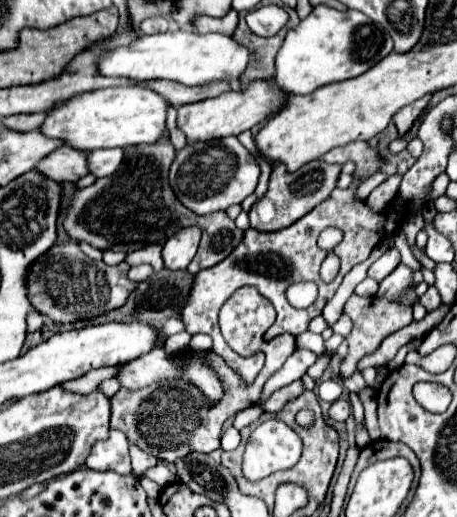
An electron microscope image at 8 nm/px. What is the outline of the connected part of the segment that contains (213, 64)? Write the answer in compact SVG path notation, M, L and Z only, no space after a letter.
M169 29L157 35L141 35L137 43L105 53L99 59L99 71L107 77L127 77L139 83L149 79L171 79L183 85L207 85L213 81L225 81L231 85L231 89L237 91L241 87L239 77L245 73L249 59L249 49L239 45L231 35L199 35L191 29Z

